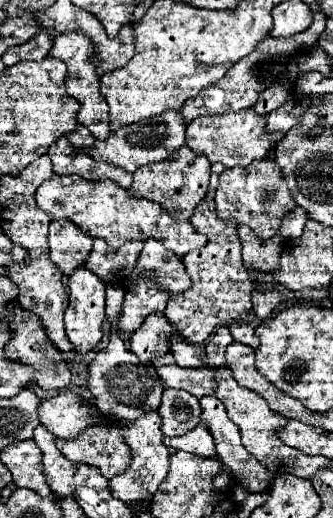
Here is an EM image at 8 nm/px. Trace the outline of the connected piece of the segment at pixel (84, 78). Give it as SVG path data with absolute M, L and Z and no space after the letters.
M73 31L73 33L65 33L55 37L53 47L49 51L49 57L61 59L67 65L67 75L65 75L65 87L67 87L67 95L77 99L81 103L79 107L79 115L77 121L81 125L85 125L91 135L97 135L97 139L107 139L111 129L109 129L109 117L107 117L107 103L103 101L103 97L99 95L99 77L97 77L97 61L93 55L93 43L91 39L87 39L85 35Z

